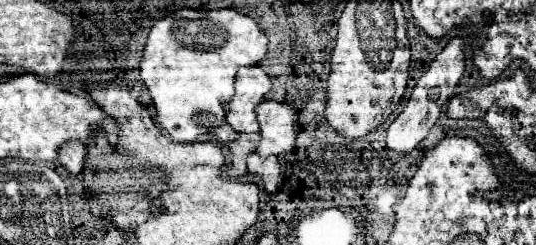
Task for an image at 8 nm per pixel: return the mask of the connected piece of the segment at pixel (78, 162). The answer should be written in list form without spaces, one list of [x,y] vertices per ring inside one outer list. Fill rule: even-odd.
[[[66,141],[64,145],[60,145],[60,163],[72,175],[80,175],[82,173],[84,157],[86,157],[86,147],[80,141]]]

